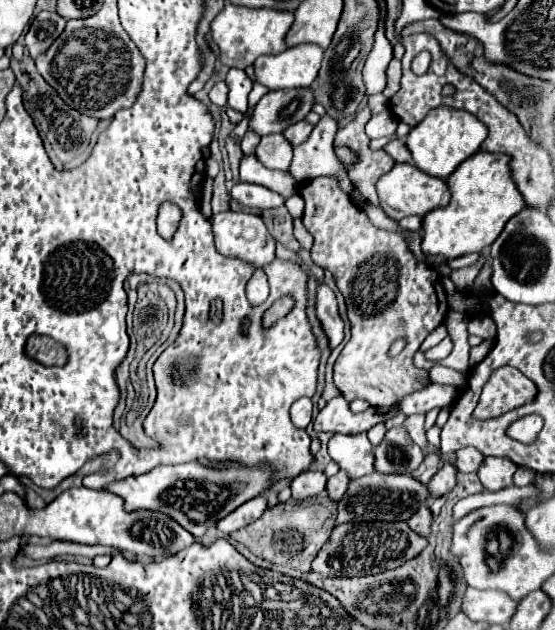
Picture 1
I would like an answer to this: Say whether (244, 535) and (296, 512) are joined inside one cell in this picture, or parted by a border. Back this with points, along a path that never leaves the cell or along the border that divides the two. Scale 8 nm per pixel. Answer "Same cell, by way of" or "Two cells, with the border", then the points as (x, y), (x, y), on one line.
Same cell, by way of (271, 524)

